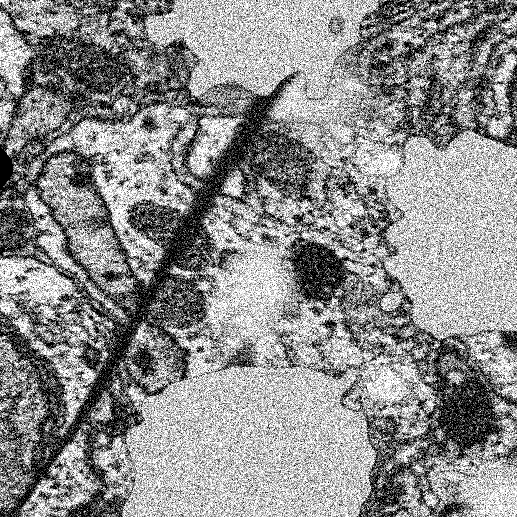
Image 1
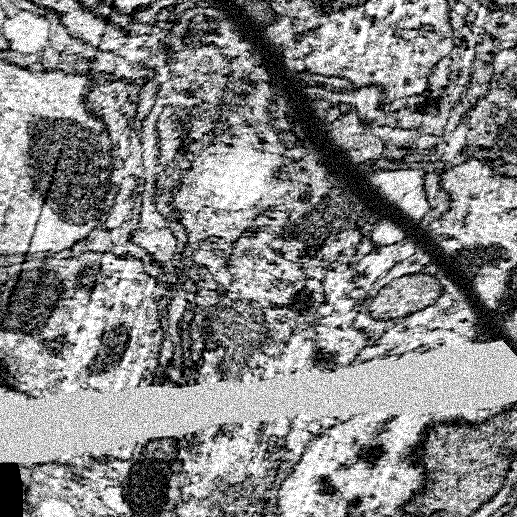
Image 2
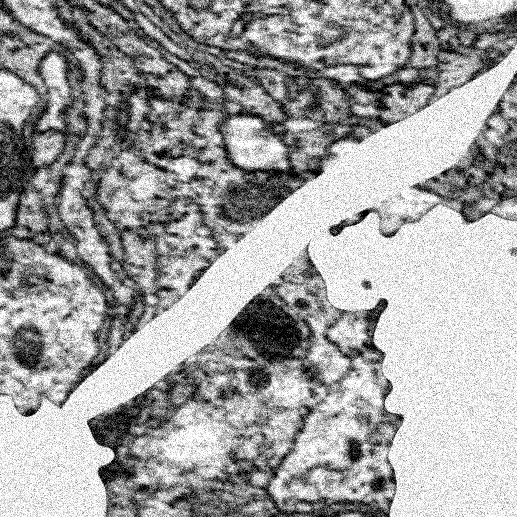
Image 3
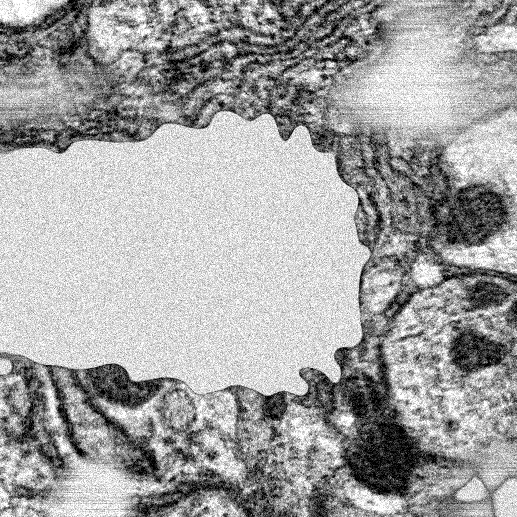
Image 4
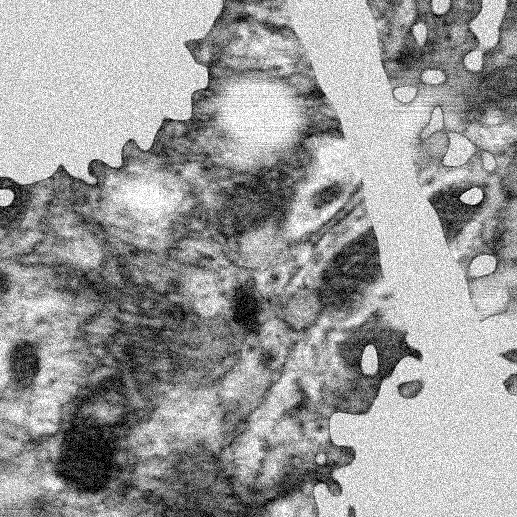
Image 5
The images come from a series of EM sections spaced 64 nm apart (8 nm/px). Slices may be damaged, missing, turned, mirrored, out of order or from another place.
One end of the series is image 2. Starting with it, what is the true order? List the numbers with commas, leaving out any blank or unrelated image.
2, 5, 1, 3, 4

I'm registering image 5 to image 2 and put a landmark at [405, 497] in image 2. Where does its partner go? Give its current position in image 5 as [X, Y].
[325, 445]

